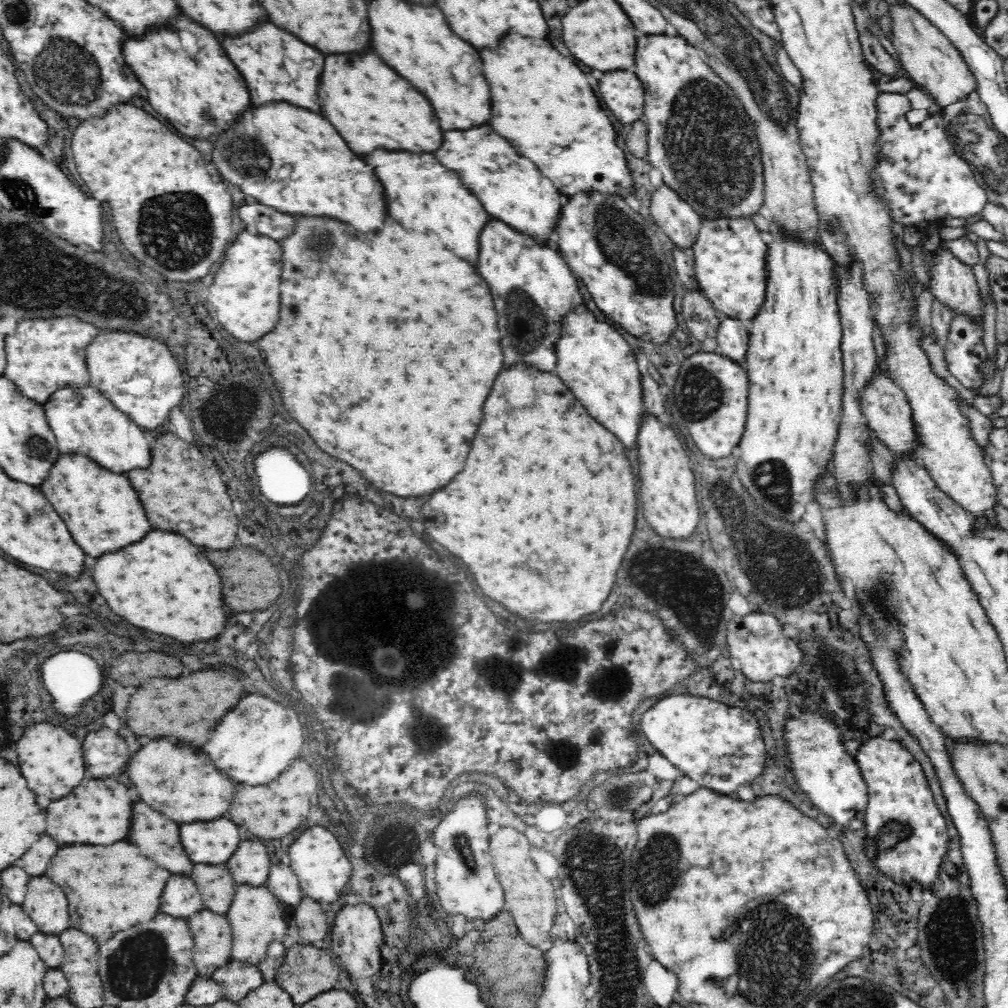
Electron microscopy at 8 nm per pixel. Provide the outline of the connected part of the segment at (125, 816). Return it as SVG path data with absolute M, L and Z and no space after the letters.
M84 780L80 786L76 786L66 798L52 802L46 810L46 824L48 824L48 834L56 842L64 844L114 844L126 838L130 832L130 818L132 818L132 808L130 808L130 796L128 788L114 780Z

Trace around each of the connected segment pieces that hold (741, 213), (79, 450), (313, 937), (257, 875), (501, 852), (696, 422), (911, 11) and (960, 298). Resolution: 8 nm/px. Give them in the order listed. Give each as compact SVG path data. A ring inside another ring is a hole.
M644 34L636 40L636 44L636 76L642 80L646 92L646 159L661 171L663 182L678 191L702 217L751 217L764 211L765 178L759 142L751 119L735 92L705 63L698 49L683 36Z
M64 388L58 390L46 404L48 406L43 407L50 428L58 438L60 452L82 454L116 474L126 474L130 470L148 470L152 464L152 448L146 440L146 434L126 414L116 410L97 388Z
M305 896L294 912L294 919L298 922L296 931L300 938L306 940L306 944L316 942L316 940L324 941L324 938L328 936L330 926L328 926L326 912L322 906L322 904Z
M242 842L234 858L230 858L228 866L234 876L234 882L250 884L250 886L264 886L270 876L272 860L264 844Z
M514 816L514 826L499 826L489 824L489 853L493 858L493 866L498 880L506 890L506 908L514 914L518 930L530 944L542 942L546 934L550 934L550 926L554 926L554 918L558 918L558 894L554 894L554 886L538 874L538 866L530 856L530 842L528 838L518 831L518 816Z
M700 350L684 359L680 364L678 376L670 383L676 394L676 406L682 414L684 426L700 452L711 459L728 456L730 450L739 444L747 422L749 381L744 366L728 356Z
M892 4L888 10L890 18L890 42L908 72L919 88L928 92L940 107L948 106L964 98L972 89L976 89L975 76L963 59L961 52L952 41L934 23L922 15L914 6Z
M942 240L932 254L932 266L930 266L930 290L932 294L944 305L952 307L953 313L964 311L968 314L982 314L981 305L979 305L979 288L976 284L976 277L972 271L973 266L962 262L952 251L947 242Z

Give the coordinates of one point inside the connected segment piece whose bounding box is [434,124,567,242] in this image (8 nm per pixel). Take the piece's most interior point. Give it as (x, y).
(510, 187)

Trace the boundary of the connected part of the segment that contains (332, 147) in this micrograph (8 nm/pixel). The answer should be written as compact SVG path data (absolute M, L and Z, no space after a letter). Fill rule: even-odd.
M288 102L248 106L230 128L214 136L212 160L230 186L238 186L244 194L279 211L330 214L362 232L376 230L384 222L382 186L378 186L374 170L348 148L328 118L318 118L306 108Z

